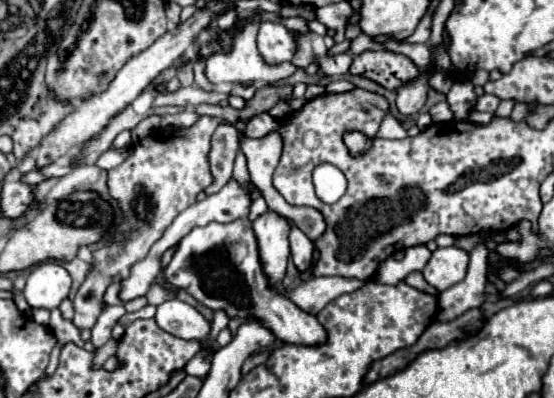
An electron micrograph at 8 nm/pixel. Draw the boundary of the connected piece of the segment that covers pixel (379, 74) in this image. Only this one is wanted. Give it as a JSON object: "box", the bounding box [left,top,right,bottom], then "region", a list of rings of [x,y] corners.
{"box":[349,49,419,91],"region":[[[387,49],[363,51],[361,55],[353,59],[349,69],[351,75],[367,77],[391,91],[397,91],[397,87],[401,87],[405,79],[413,79],[417,71],[419,69],[409,57],[405,57],[403,53],[387,51]]]}

